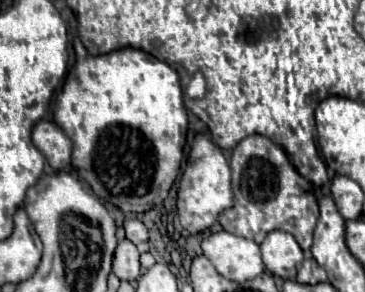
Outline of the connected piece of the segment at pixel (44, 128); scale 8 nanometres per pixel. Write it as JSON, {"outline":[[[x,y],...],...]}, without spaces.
{"outline":[[[48,119],[38,121],[38,125],[34,125],[34,131],[32,131],[32,141],[40,149],[40,153],[46,157],[52,169],[62,171],[70,167],[72,141],[54,121],[48,121]]]}

